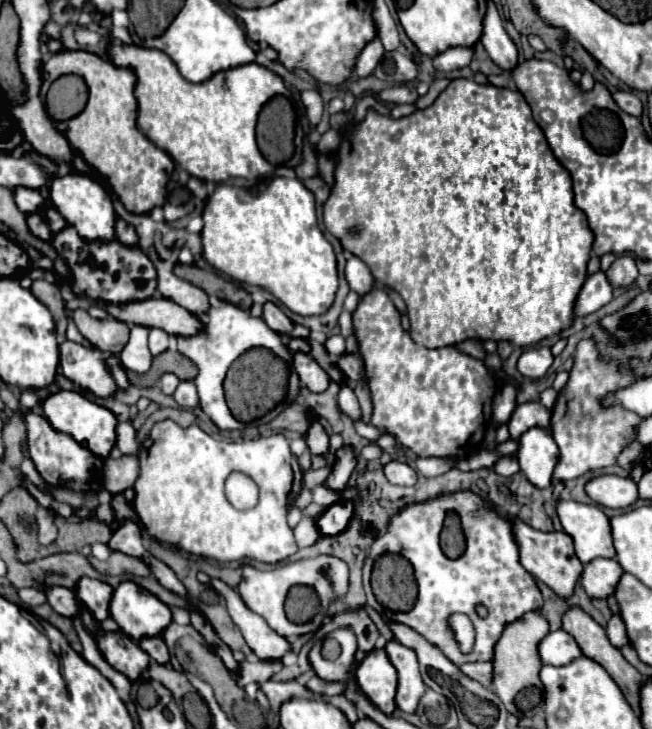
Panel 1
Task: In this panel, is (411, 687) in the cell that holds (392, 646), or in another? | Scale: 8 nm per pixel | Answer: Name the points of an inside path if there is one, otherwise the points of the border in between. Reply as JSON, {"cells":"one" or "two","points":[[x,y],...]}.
{"cells":"one","points":[[410,662]]}

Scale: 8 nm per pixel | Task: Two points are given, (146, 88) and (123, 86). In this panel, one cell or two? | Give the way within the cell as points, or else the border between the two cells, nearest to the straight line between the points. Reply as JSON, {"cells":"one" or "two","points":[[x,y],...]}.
{"cells":"two","points":[[105,56],[115,67],[131,69],[135,74],[135,92],[138,101],[136,122],[138,128],[145,134],[145,137],[153,143]]}

